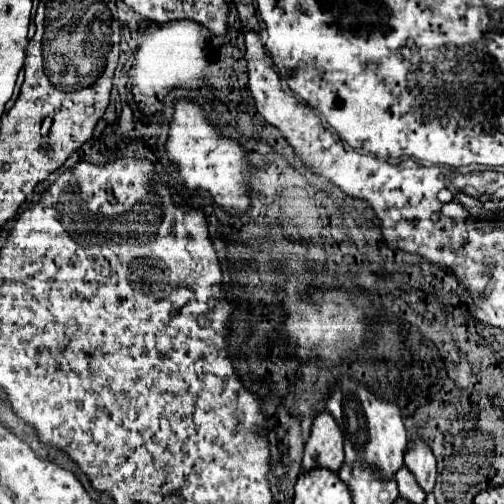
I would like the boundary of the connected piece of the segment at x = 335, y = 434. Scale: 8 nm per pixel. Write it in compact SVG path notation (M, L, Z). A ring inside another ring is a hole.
M322 411L316 415L312 423L310 437L304 447L302 471L310 471L314 467L338 471L342 463L344 463L344 449L340 427L328 411Z

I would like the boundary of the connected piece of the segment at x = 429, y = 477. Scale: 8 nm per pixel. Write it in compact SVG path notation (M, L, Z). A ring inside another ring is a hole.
M410 439L406 453L404 453L404 465L414 473L420 487L430 493L434 489L436 479L436 459L432 449L424 439Z

